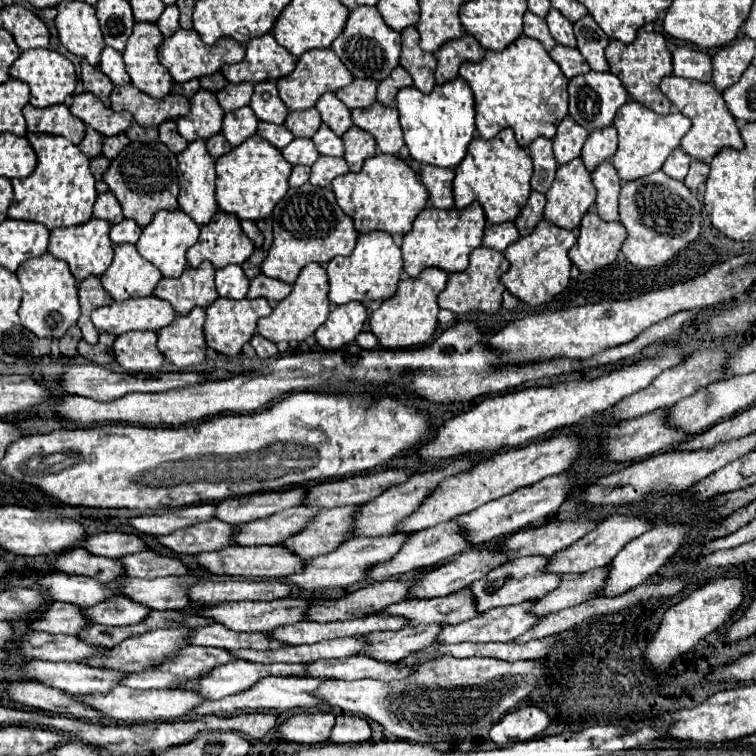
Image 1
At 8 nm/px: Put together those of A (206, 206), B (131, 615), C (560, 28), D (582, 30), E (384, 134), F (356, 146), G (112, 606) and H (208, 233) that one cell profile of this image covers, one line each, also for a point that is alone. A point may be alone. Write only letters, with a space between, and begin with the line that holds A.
A
B G
C
D
E
F
H

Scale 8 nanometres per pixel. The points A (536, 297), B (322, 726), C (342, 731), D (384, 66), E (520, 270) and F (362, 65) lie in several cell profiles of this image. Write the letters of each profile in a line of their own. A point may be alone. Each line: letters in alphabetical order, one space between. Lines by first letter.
A E
B
C
D F

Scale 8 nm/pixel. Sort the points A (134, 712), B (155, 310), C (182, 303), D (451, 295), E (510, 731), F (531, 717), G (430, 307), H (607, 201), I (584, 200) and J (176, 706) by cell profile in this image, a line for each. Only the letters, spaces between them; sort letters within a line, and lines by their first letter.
A J
B
C
D
E F
G
H
I

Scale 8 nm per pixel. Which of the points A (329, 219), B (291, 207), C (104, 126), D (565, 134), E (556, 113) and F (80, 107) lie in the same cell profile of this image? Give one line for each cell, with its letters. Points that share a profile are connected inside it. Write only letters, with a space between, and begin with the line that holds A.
A B
C F
D
E

